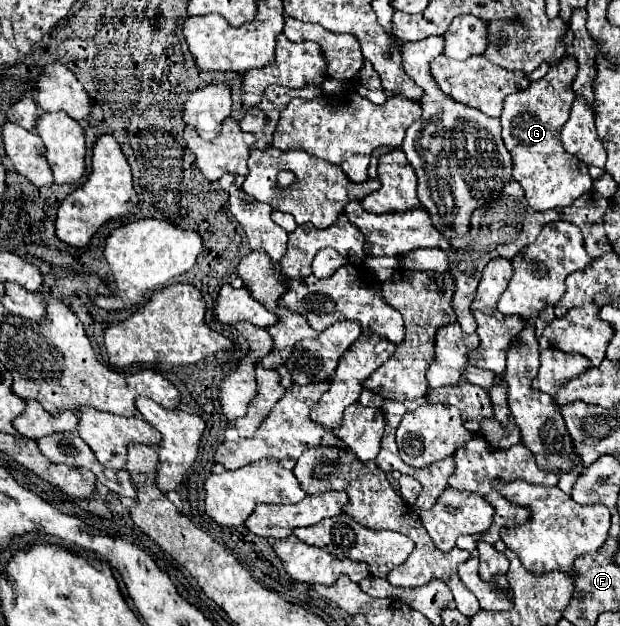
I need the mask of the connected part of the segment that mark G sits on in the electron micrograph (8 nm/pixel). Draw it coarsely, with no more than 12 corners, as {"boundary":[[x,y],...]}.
{"boundary":[[564,55],[508,95],[504,145],[530,207],[572,205],[592,189],[560,129],[578,61]]}

